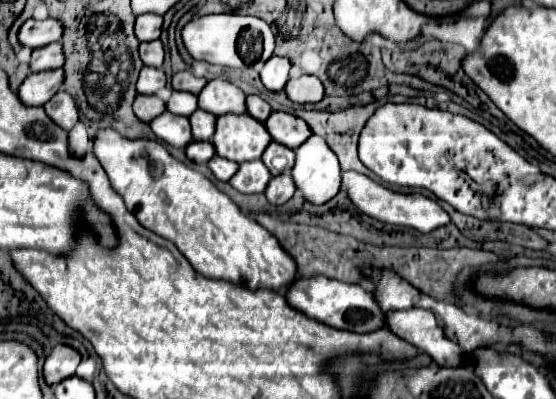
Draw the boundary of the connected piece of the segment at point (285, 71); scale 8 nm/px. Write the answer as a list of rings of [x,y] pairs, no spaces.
[[[271,56],[263,70],[261,70],[261,80],[263,80],[263,86],[271,92],[279,92],[285,88],[287,80],[289,80],[289,68],[291,68],[291,62],[289,58],[283,58],[283,56]]]

